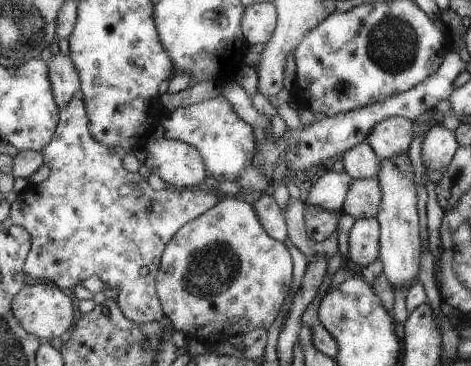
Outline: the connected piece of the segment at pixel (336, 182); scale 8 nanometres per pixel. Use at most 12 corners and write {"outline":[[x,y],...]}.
{"outline":[[325,172],[303,184],[303,204],[341,213],[352,179]]}

